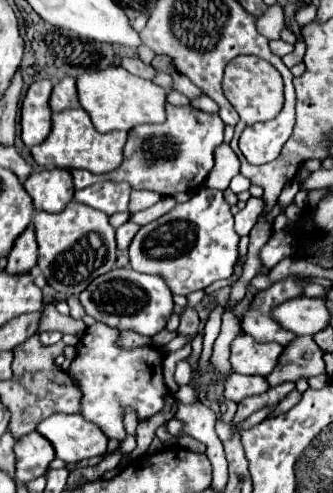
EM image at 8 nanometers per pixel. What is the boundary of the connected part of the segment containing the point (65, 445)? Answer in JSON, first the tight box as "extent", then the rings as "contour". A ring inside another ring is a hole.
{"extent":[36,413,108,463],"contour":[[[54,413],[46,417],[36,431],[54,445],[56,457],[66,463],[102,455],[108,445],[106,435],[96,425],[84,421],[82,415]]]}

